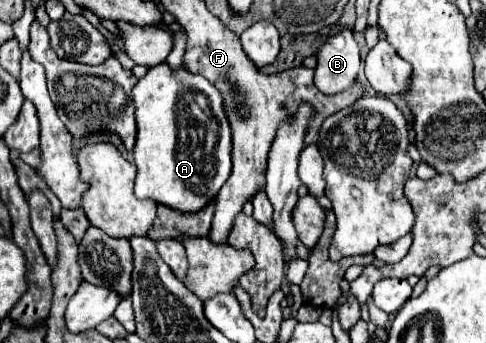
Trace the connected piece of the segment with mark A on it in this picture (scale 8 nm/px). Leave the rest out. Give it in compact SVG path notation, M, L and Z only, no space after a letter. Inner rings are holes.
M167 62L151 68L133 88L133 104L135 104L135 120L137 120L137 142L133 148L133 158L137 166L135 180L135 196L149 198L157 204L165 204L183 214L199 212L209 200L217 196L221 186L231 174L231 126L227 114L223 110L221 92L201 74L187 70L185 66L171 68ZM197 126L209 132L209 142L205 142L205 152L201 148L203 142L197 138Z

